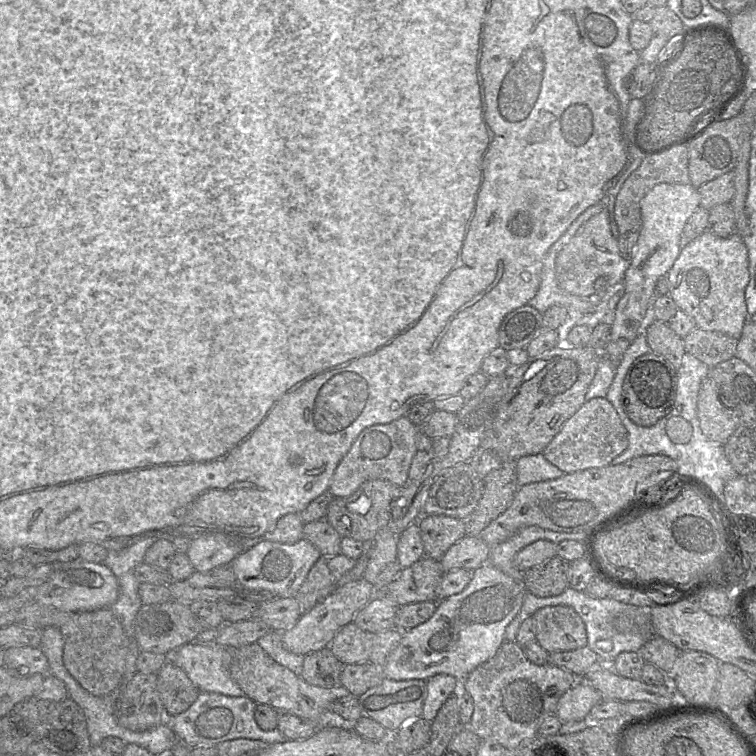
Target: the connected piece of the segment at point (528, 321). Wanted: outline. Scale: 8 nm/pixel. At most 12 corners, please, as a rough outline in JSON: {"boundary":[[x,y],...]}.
{"boundary":[[529,304],[507,314],[499,329],[505,351],[526,348],[543,327]]}

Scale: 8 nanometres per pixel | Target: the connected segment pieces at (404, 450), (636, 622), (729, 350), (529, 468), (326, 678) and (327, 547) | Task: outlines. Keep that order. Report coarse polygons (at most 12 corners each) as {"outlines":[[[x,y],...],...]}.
{"outlines":[[[404,415],[363,429],[328,492],[373,479],[405,486],[417,428]],[[568,587],[538,597],[526,591],[506,627],[515,641],[538,609],[570,606],[587,645],[606,665],[655,636],[651,607],[594,598]],[[696,327],[684,347],[710,369],[735,356],[738,339]],[[542,453],[515,461],[518,486],[553,480],[564,473]],[[328,646],[305,655],[301,677],[338,686],[345,665]],[[326,519],[305,523],[303,538],[323,556],[341,553],[342,537]]]}

